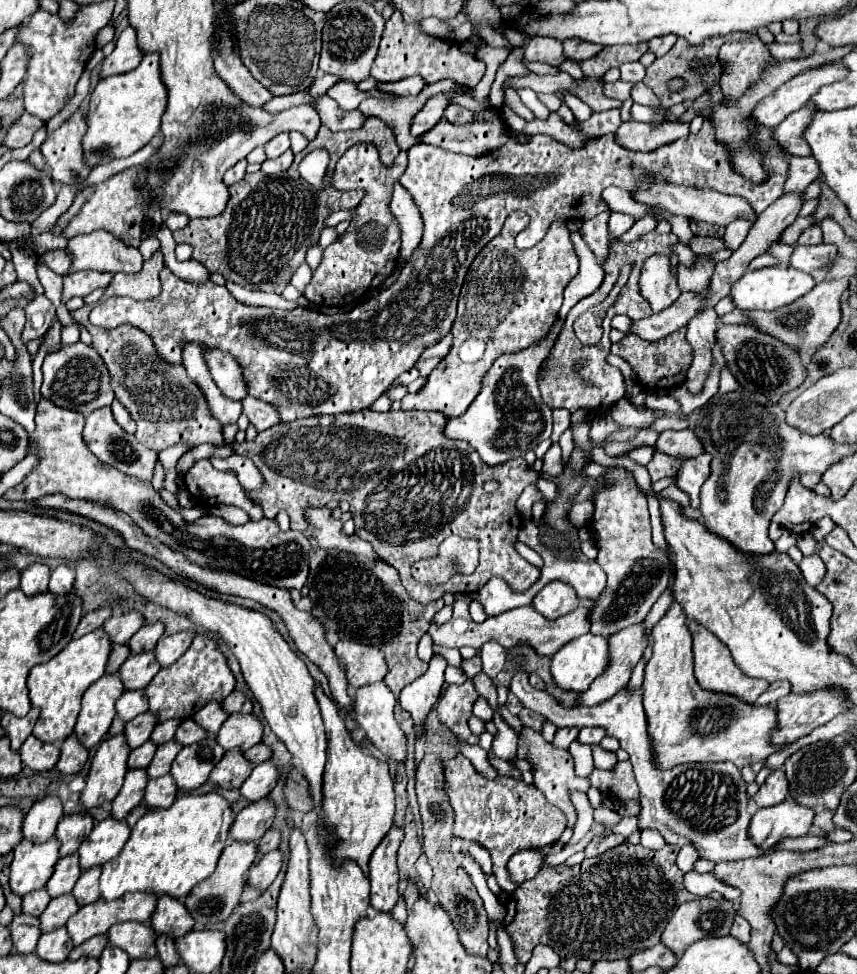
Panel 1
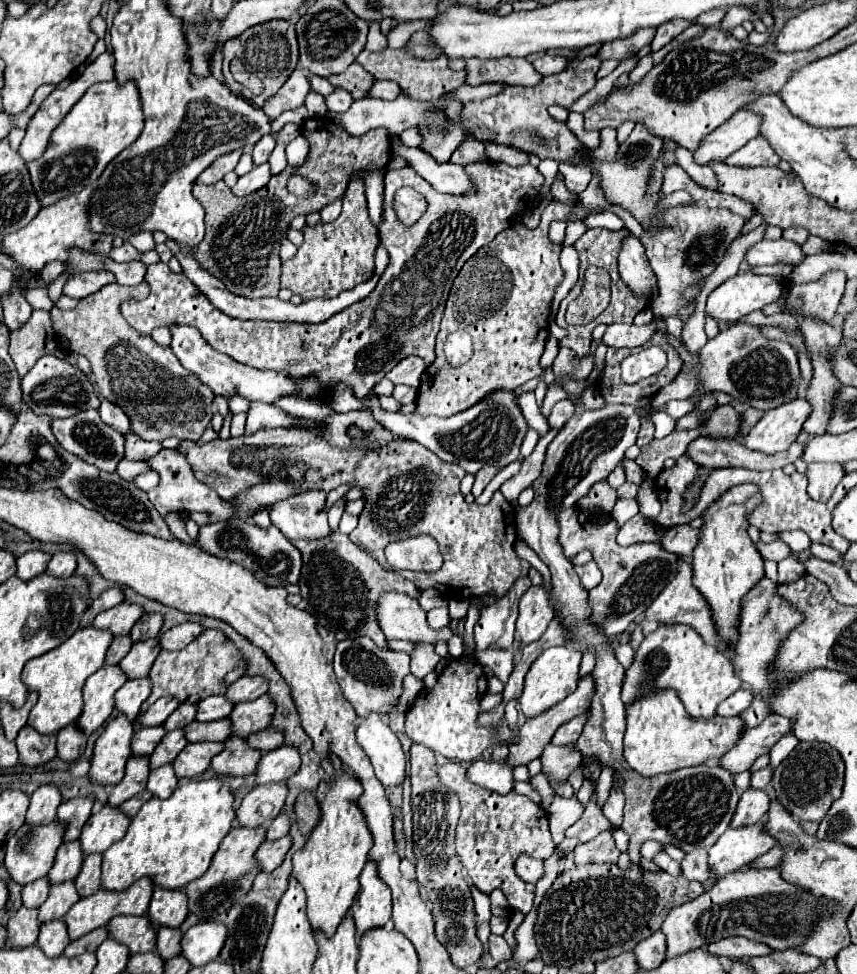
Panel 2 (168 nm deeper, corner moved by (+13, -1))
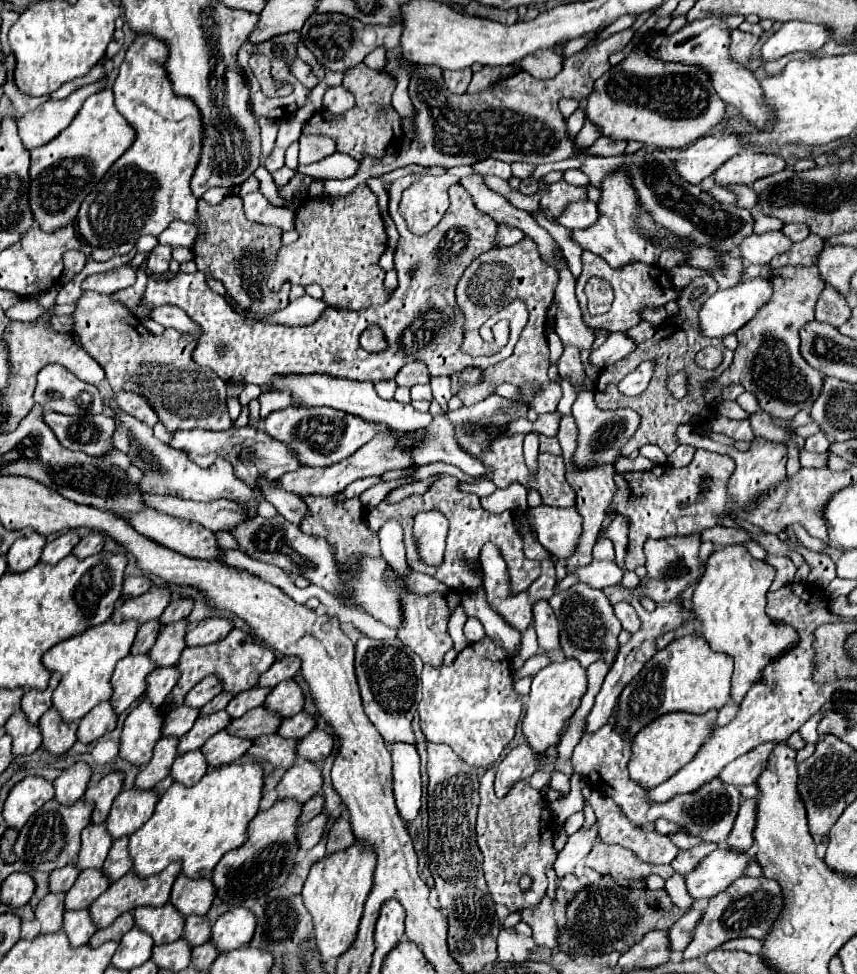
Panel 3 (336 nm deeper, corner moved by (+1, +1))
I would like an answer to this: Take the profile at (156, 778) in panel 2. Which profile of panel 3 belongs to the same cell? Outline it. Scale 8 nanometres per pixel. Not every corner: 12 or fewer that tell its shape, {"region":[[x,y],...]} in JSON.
{"region":[[201,751],[179,755],[173,781],[195,785],[205,773]]}

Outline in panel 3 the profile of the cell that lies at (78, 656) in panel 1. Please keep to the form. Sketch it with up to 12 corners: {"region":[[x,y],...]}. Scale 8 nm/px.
{"region":[[105,621],[43,655],[53,707],[83,719],[109,701],[137,621]]}

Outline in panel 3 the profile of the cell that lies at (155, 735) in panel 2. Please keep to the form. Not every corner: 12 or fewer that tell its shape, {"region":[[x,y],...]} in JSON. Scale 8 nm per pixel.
{"region":[[185,705],[165,717],[163,737],[181,737],[193,727],[199,709]]}

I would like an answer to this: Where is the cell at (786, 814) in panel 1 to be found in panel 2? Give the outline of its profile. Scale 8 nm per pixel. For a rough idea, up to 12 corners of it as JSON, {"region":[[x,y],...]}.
{"region":[[761,823],[729,827],[709,849],[715,877],[765,855],[775,839]]}

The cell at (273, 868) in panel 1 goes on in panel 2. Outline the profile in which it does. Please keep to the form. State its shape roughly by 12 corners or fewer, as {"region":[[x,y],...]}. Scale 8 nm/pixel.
{"region":[[293,837],[265,841],[257,851],[261,871],[279,867]]}

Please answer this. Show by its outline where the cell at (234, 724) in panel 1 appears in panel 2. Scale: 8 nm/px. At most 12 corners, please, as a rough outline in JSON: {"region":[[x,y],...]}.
{"region":[[269,695],[237,703],[229,719],[245,739],[269,727],[275,703]]}

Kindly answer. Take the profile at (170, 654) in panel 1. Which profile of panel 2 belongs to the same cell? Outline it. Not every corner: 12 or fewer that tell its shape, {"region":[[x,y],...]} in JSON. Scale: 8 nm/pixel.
{"region":[[181,623],[161,635],[167,651],[183,649],[205,631],[201,623]]}

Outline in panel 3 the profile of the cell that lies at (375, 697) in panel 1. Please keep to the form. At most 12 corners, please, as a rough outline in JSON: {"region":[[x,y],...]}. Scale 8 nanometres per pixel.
{"region":[[395,741],[393,791],[403,821],[421,807],[419,753]]}

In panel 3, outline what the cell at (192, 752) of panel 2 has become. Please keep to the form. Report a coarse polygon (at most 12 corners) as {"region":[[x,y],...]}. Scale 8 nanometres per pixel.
{"region":[[219,731],[201,753],[209,767],[221,767],[243,757],[249,739]]}

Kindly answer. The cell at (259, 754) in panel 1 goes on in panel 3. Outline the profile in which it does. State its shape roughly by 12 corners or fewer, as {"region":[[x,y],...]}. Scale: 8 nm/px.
{"region":[[297,713],[281,721],[277,735],[301,739],[315,727],[315,719]]}

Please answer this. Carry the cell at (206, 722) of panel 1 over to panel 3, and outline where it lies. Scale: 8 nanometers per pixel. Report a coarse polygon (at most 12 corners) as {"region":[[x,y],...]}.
{"region":[[271,689],[241,691],[229,701],[225,711],[231,719],[261,707]]}

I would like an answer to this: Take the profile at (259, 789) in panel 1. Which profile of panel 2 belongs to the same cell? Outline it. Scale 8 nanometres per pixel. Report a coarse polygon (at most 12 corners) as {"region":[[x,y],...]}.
{"region":[[283,745],[261,757],[257,783],[283,781],[301,767],[297,747]]}

